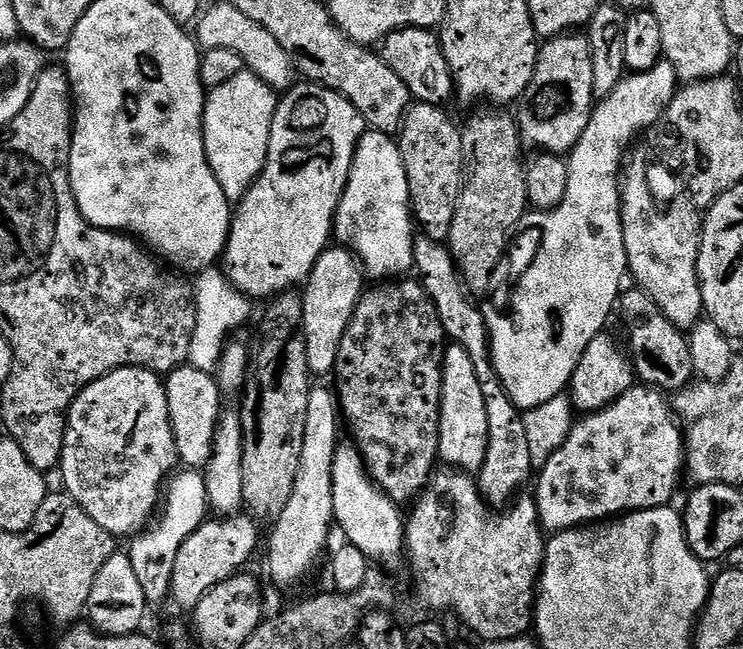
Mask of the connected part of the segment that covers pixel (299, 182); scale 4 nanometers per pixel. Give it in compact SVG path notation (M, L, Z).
M293 83L279 97L272 119L264 170L260 179L252 183L244 199L239 201L232 218L232 227L228 230L228 242L224 245L222 271L228 283L249 298L271 298L307 281L316 260L329 247L334 232L336 207L340 205L340 196L348 181L356 147L366 131L360 112L347 98L320 84L300 83L304 84Z

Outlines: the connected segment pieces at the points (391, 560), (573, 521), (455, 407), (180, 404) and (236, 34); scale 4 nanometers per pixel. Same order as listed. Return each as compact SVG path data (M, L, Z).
M349 446L337 447L336 457L334 458L334 474L332 475L332 489L334 490L334 514L332 519L335 527L344 531L343 538L349 545L357 547L362 554L368 557L369 561L385 564L386 567L392 568L399 562L400 556L405 555L405 525L406 520L402 515L401 509L390 499L385 496L375 484L372 483L372 477L368 475L368 469L364 467L364 461L360 459L359 451L355 447Z
M633 386L617 396L607 408L601 408L598 412L585 415L584 421L577 423L573 427L572 432L565 440L565 444L561 446L557 452L549 458L544 464L542 471L539 473L540 485L534 489L536 497L536 505L540 511L541 525L549 533L555 534L558 532L566 532L570 528L578 528L595 524L597 522L607 521L609 518L619 518L629 512L641 512L647 508L663 508L669 503L668 500L676 492L676 487L680 484L680 471L683 473L686 468L686 441L677 417L674 415L673 409L666 401L665 393L647 386Z
M449 343L444 353L444 377L440 399L440 455L449 469L465 474L479 473L484 465L488 446L486 402L482 398L482 386L478 374L474 374L474 362L460 344Z
M191 366L176 368L167 373L164 389L170 406L170 422L179 463L188 470L207 469L216 449L216 432L220 428L222 415L222 389L217 377L211 372L203 372Z
M220 2L213 8L207 8L203 9L202 15L195 25L195 27L197 26L196 32L194 31L194 39L201 49L234 50L234 54L242 54L245 69L254 73L258 78L262 78L262 82L266 82L273 90L284 90L289 87L290 61L272 34L262 26L258 26L258 22L246 18L246 14L242 14L242 10L238 10L226 2Z

